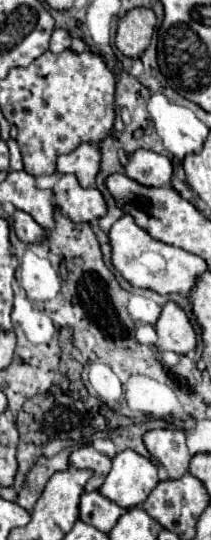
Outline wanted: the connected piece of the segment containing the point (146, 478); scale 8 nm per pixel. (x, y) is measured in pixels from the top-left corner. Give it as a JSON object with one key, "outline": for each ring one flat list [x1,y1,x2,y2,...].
{"outline":[[125,449,113,457,113,467,99,491,119,507,129,509,141,505,157,483,157,465,147,457]]}

